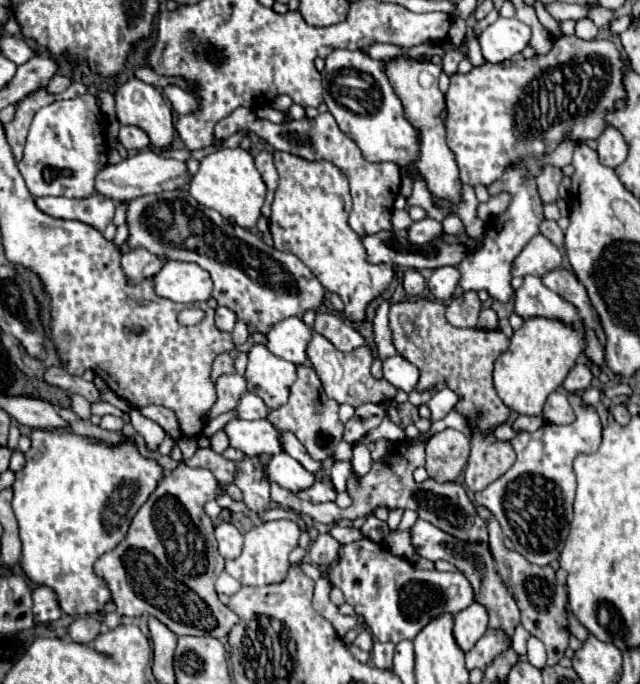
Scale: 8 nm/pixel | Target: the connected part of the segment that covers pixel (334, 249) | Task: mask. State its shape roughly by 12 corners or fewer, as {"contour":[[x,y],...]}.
{"contour":[[283,151],[273,245],[363,321],[393,267],[367,263],[345,175]]}

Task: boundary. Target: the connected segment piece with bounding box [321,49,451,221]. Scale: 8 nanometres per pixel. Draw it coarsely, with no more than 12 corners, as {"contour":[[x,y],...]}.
{"contour":[[335,49],[323,99],[371,163],[413,177],[407,205],[443,221],[451,203],[421,173],[419,131],[385,63]]}

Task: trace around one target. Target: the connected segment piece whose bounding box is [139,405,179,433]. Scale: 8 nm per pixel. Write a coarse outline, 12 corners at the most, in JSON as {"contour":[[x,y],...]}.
{"contour":[[141,407],[139,413],[157,421],[165,431],[177,433],[179,423],[171,409]]}

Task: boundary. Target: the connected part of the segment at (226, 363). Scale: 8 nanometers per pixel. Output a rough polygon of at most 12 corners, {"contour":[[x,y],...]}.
{"contour":[[229,353],[213,361],[211,379],[215,383],[221,375],[237,373],[235,361]]}

